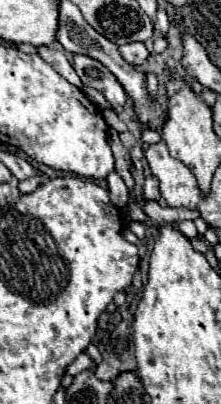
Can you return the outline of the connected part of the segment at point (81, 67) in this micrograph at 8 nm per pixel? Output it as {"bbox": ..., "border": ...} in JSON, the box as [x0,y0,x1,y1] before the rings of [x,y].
{"bbox":[74,54,126,112],"border":[[[76,54],[74,56],[74,70],[80,76],[82,84],[100,90],[104,94],[104,98],[108,100],[108,104],[112,106],[114,112],[122,112],[124,104],[126,104],[126,92],[122,88],[122,84],[114,78],[114,74],[100,64],[98,60],[90,58],[90,56],[82,56]]]}

